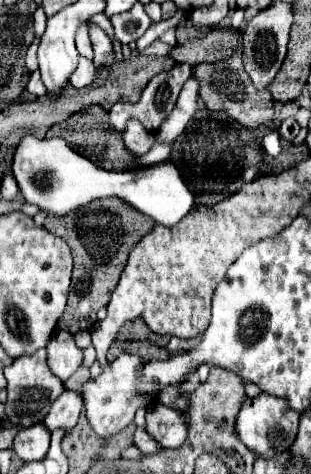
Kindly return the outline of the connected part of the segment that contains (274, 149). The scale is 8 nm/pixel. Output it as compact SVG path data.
M272 130L262 139L262 145L264 151L272 157L277 157L282 150L281 138L276 130Z

